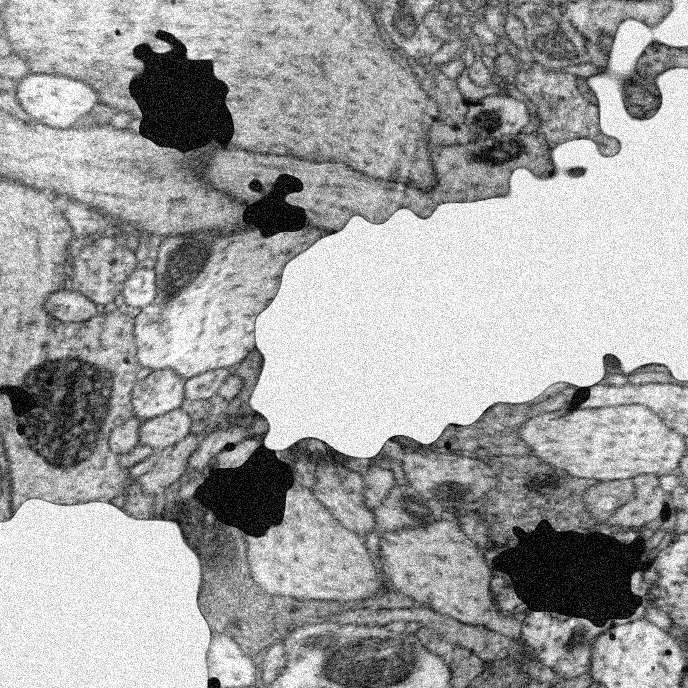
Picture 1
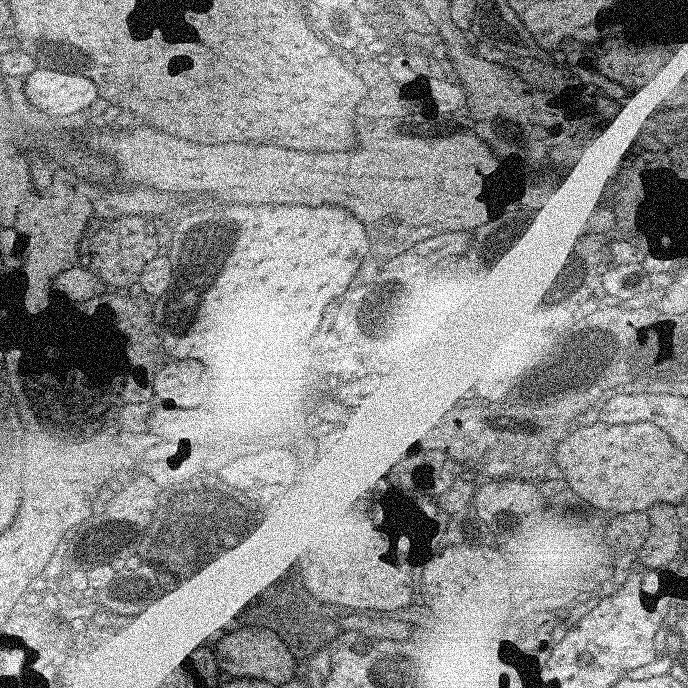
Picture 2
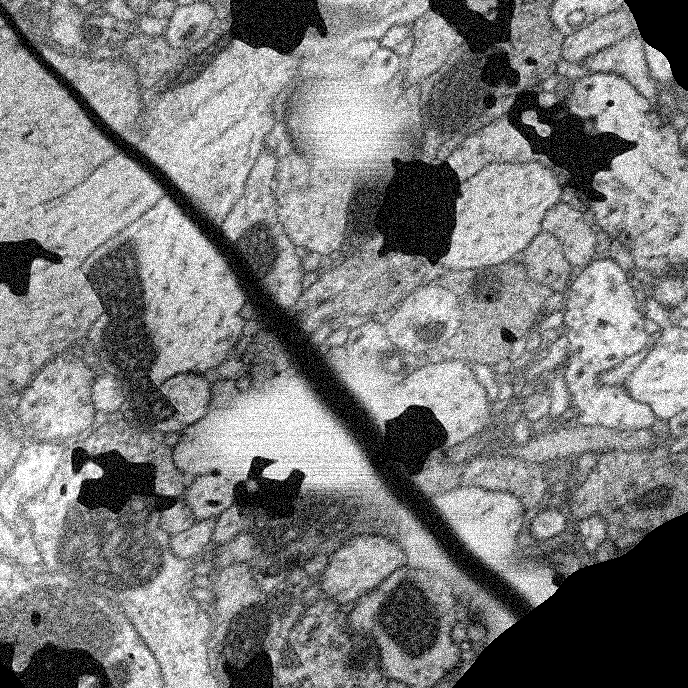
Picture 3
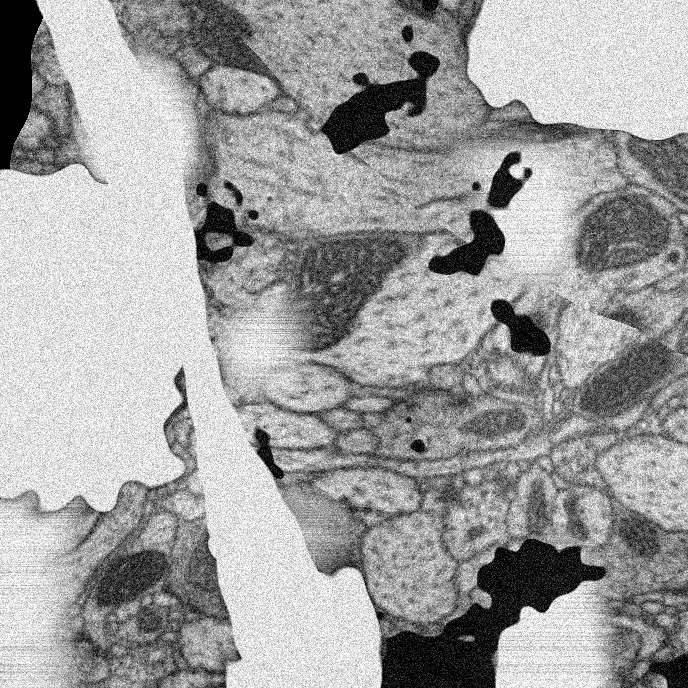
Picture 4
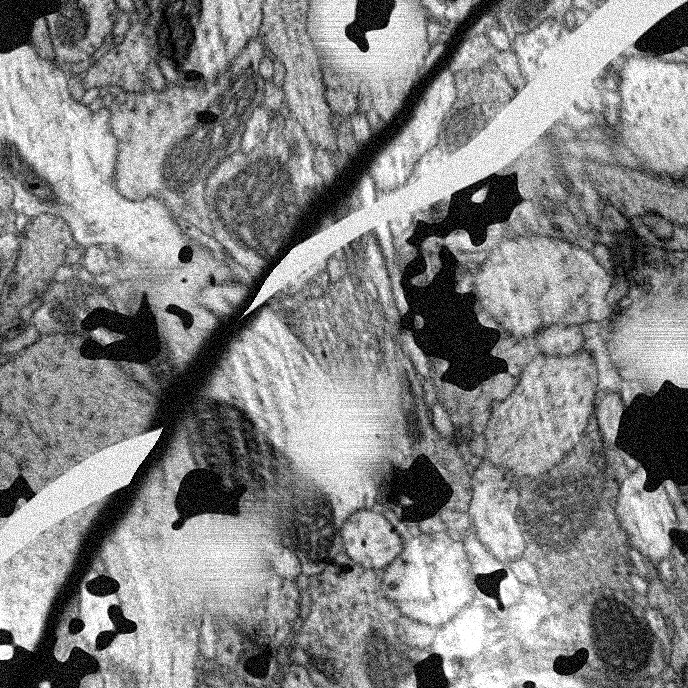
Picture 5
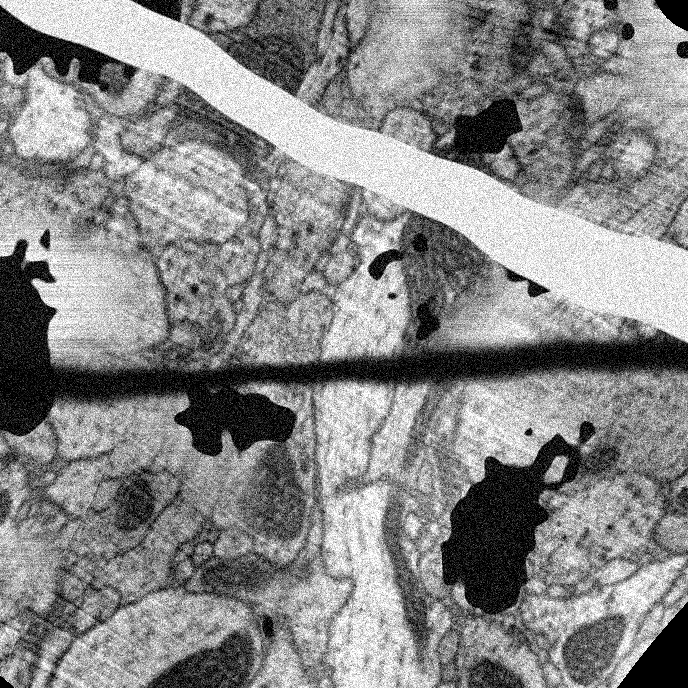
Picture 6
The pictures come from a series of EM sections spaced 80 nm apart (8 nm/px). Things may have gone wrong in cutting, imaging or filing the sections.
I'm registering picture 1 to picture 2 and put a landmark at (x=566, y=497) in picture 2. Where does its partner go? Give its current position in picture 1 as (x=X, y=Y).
(x=525, y=468)

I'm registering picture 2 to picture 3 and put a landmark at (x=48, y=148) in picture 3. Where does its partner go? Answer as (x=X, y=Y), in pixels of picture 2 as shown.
(x=206, y=96)

